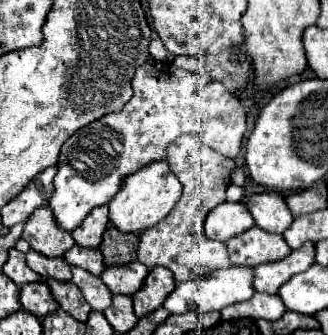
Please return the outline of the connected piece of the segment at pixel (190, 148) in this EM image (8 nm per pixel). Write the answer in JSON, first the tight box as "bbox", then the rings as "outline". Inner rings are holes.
{"bbox":[138,133,234,283],"outline":[[[194,133],[194,135],[180,135],[166,149],[166,163],[182,183],[182,197],[160,223],[156,223],[154,227],[146,229],[140,235],[138,261],[144,263],[148,269],[154,269],[158,265],[170,269],[176,283],[198,279],[210,271],[230,267],[226,245],[222,241],[208,239],[204,233],[204,223],[208,213],[216,205],[226,201],[226,189],[230,185],[230,173],[234,169],[234,161],[206,147],[200,135]]]}

